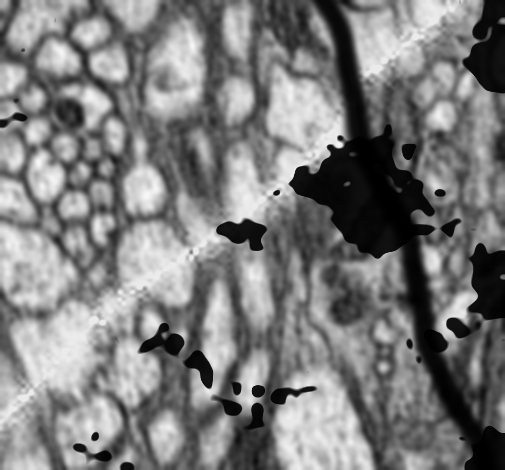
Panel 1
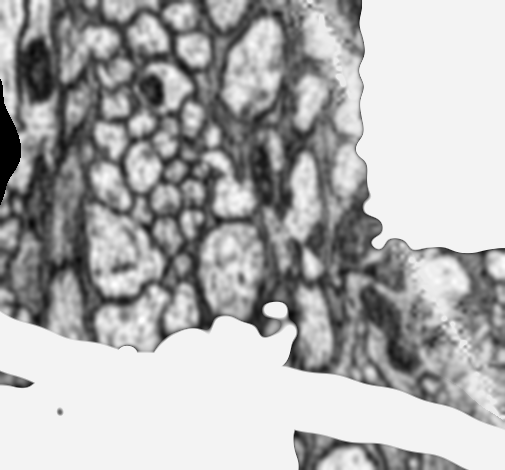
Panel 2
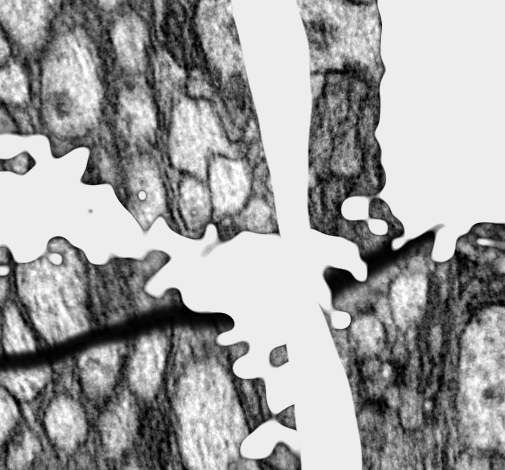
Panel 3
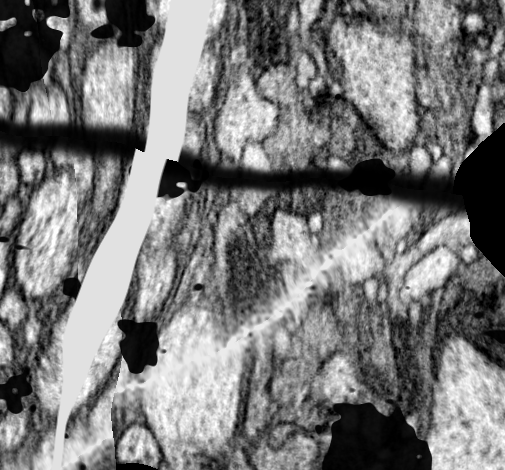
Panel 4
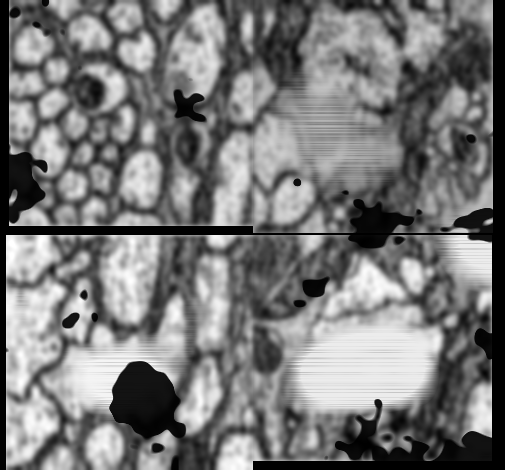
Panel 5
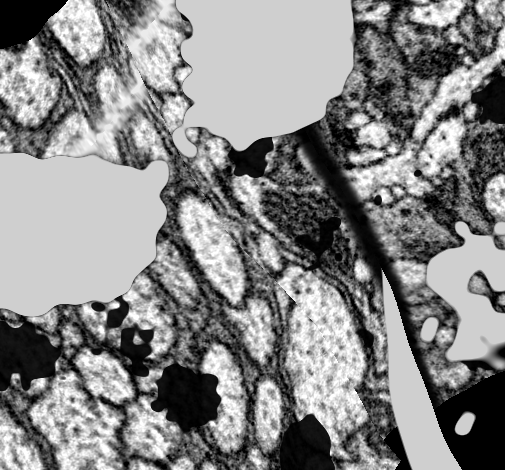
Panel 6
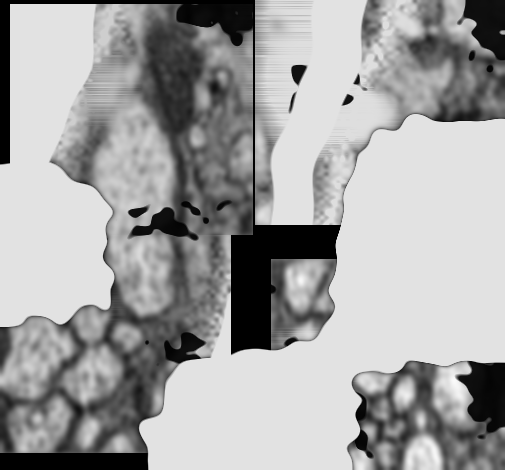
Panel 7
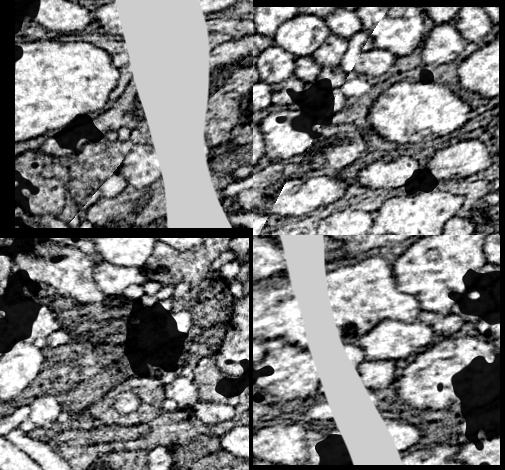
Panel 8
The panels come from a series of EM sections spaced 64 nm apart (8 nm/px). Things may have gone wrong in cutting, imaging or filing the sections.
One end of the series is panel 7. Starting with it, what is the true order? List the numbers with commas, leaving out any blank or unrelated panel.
7, 6, 4, 8, 2, 1, 3, 5

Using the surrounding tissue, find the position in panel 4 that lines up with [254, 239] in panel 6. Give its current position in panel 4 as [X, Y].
[203, 249]

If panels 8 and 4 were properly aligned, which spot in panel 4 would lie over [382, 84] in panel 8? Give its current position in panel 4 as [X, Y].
[77, 113]

